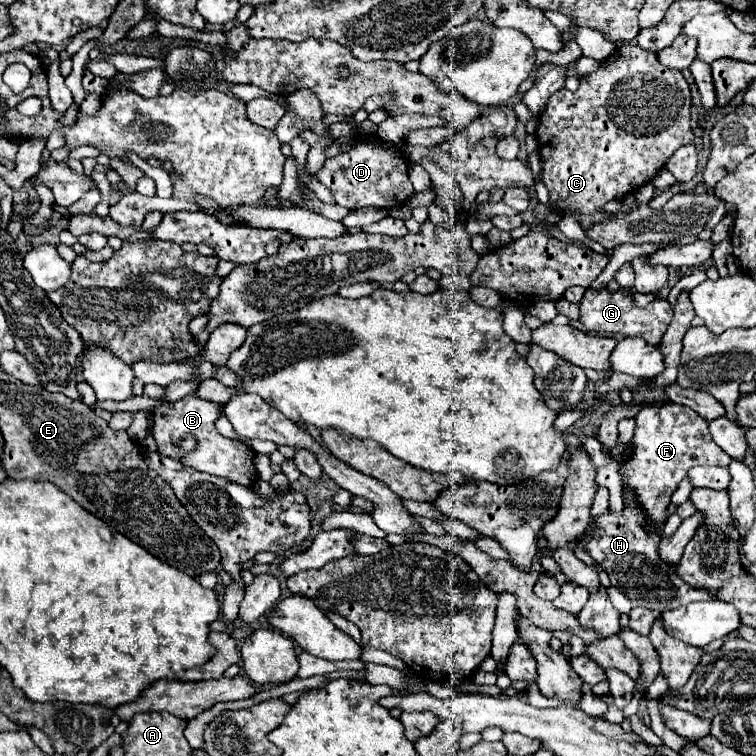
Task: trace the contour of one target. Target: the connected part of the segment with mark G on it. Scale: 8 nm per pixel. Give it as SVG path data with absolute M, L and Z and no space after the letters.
M607 288L601 290L587 290L581 300L581 316L579 322L585 326L587 332L597 332L603 336L643 336L649 344L657 346L661 342L661 336L665 334L671 318L673 318L673 306L665 298L655 298L649 306L639 308L633 300L633 294L627 290L609 292Z

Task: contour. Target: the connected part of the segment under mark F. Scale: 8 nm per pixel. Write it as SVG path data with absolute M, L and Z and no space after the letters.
M665 404L665 406L645 406L641 408L639 416L635 416L635 436L633 436L633 454L627 462L621 464L619 474L627 488L631 486L635 492L635 500L641 510L647 514L651 530L659 532L667 520L667 506L671 502L671 494L675 492L677 484L685 478L687 470L693 466L728 466L731 458L711 440L707 422L699 418L691 408L679 404Z

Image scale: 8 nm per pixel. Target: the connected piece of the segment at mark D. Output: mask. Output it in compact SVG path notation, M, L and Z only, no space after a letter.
M375 138L373 142L359 140L349 152L327 158L321 170L317 172L317 180L323 182L327 188L331 188L337 204L349 210L359 210L363 206L391 210L395 206L405 204L415 192L407 168L409 160L387 146L383 148L383 142L379 138Z

